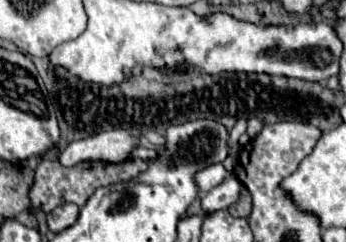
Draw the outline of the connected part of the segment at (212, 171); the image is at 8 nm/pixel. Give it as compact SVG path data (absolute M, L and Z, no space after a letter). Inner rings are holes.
M209 165L201 173L197 173L197 185L203 193L207 193L213 187L221 185L229 175L231 175L231 171L227 171L223 165Z

